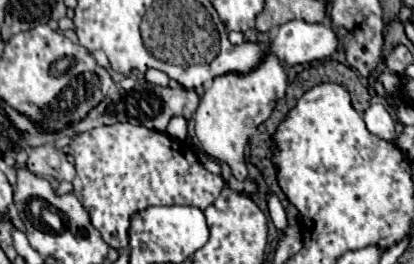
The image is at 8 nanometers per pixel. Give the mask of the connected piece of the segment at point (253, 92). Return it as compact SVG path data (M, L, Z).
M268 52L262 62L250 70L250 74L222 74L212 80L200 98L194 114L194 136L200 146L214 158L226 162L232 168L236 180L246 180L248 170L244 164L244 148L256 128L268 120L276 102L284 98L288 86L288 74L282 62Z

